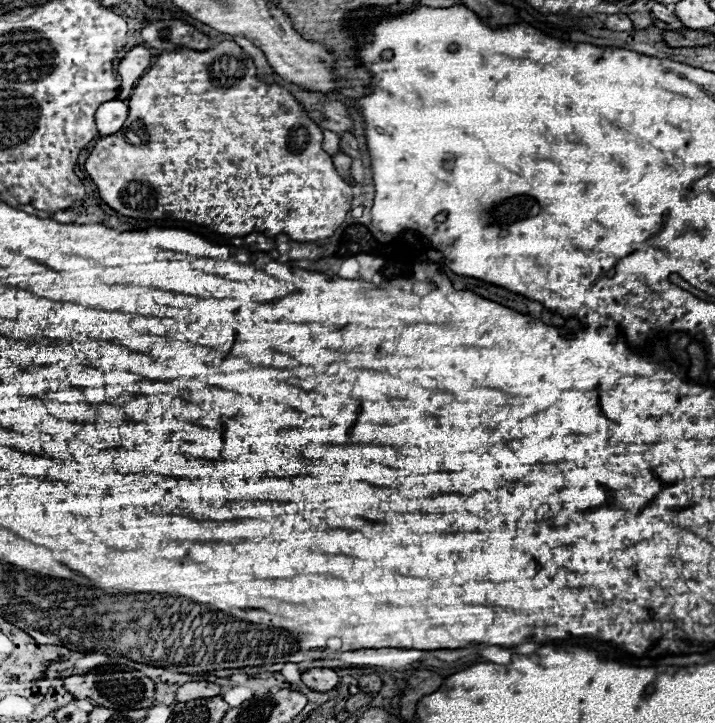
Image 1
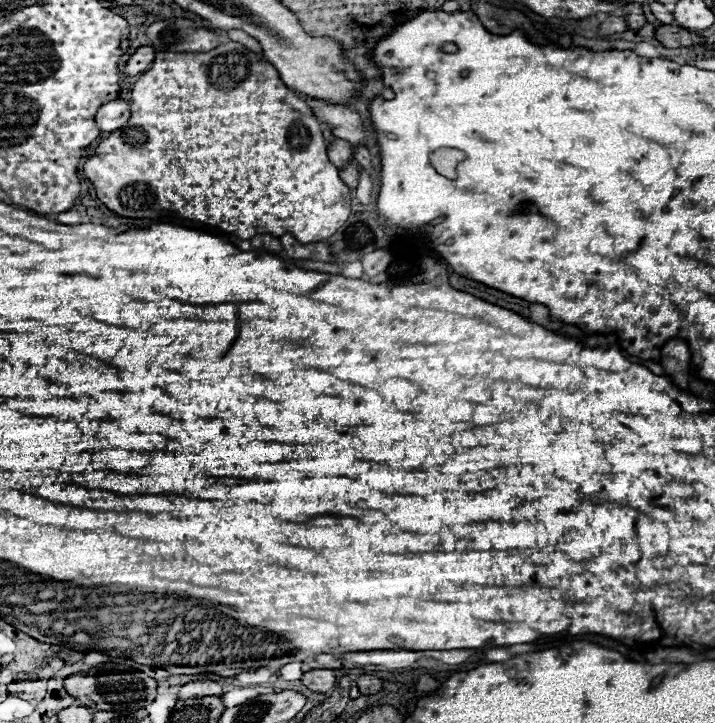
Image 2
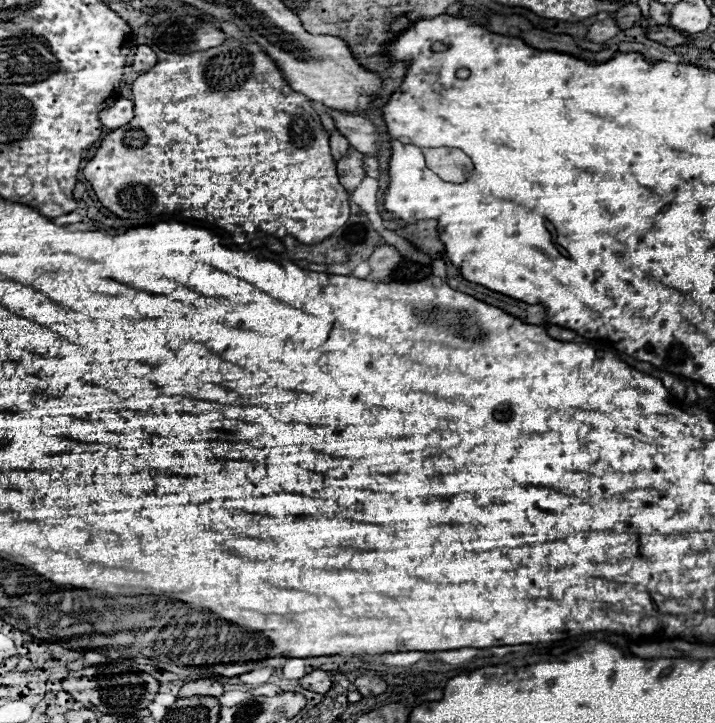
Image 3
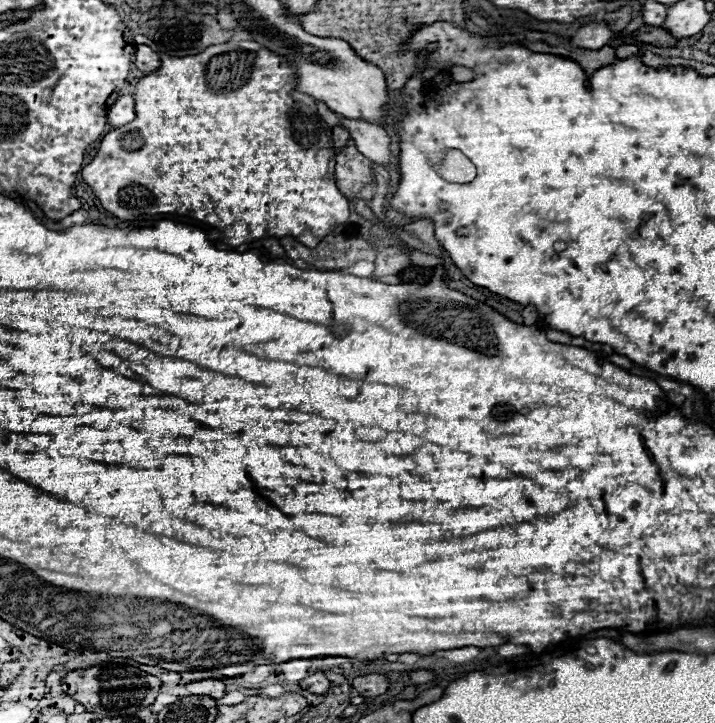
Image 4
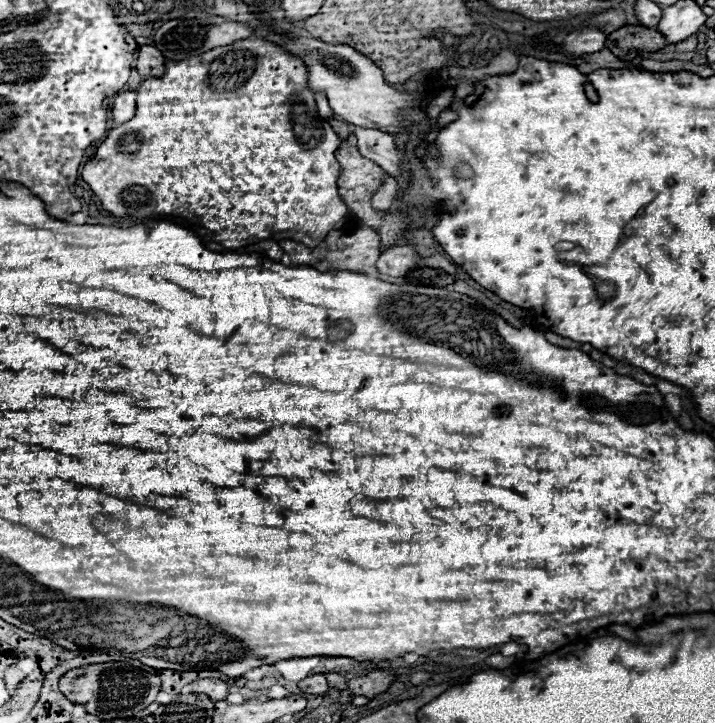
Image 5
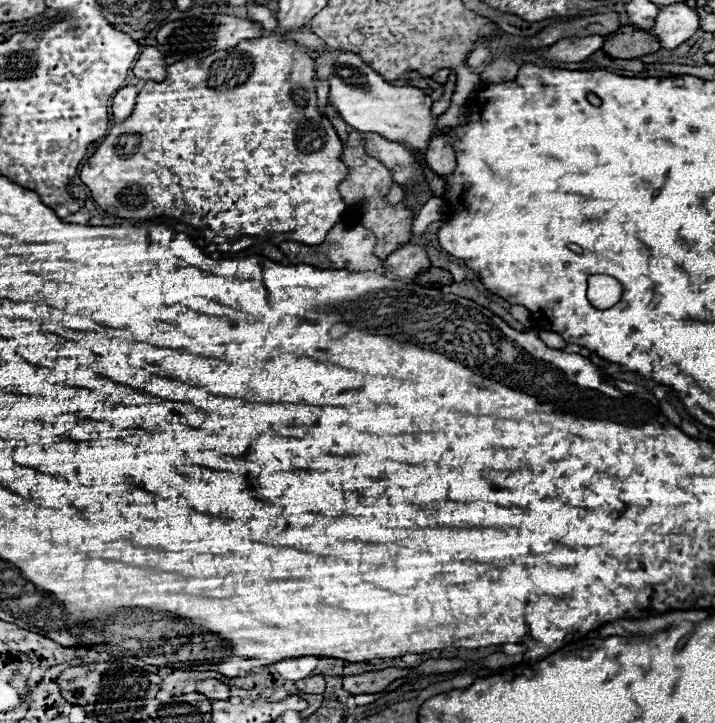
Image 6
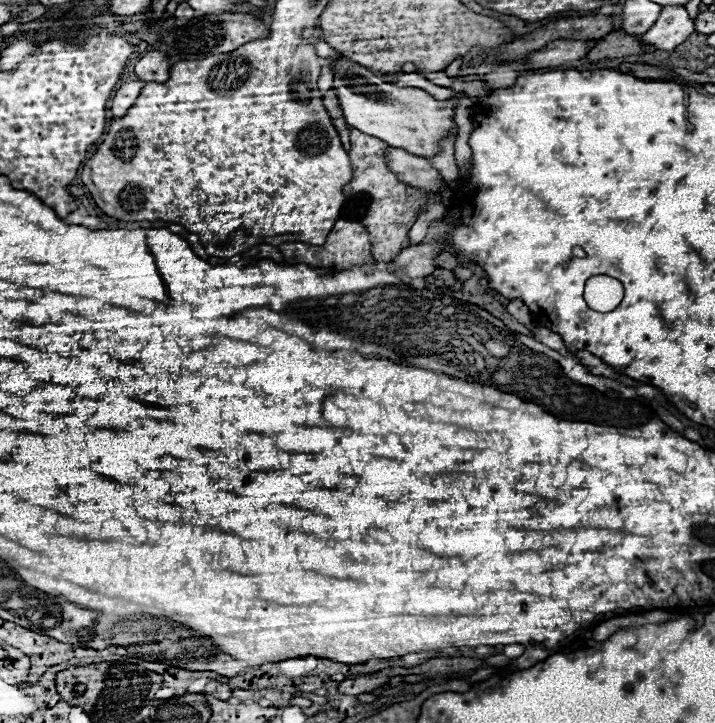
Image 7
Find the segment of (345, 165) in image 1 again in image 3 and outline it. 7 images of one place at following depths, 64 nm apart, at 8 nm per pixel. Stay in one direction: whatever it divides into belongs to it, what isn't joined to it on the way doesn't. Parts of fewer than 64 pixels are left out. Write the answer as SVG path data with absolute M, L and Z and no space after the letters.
M334 130L332 136L330 136L330 148L332 148L334 160L340 160L340 156L346 154L346 150L350 148L350 144L348 144L348 140L338 130Z

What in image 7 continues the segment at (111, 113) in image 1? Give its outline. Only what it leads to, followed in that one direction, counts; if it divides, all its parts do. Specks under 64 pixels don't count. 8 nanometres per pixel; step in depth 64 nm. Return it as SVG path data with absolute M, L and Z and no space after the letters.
M136 80L136 82L126 82L126 84L122 84L118 90L116 90L116 94L114 94L114 98L112 98L112 114L118 118L118 116L124 116L126 114L126 110L134 104L134 100L138 98L138 94L140 94L140 90L144 88L144 82L142 80Z

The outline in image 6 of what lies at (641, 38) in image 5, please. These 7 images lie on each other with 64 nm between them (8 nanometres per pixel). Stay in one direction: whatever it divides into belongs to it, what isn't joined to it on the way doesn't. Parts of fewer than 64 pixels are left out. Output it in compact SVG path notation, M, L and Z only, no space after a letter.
M620 26L604 38L604 46L600 50L612 58L630 60L660 50L660 42L648 32L634 30L632 26Z

